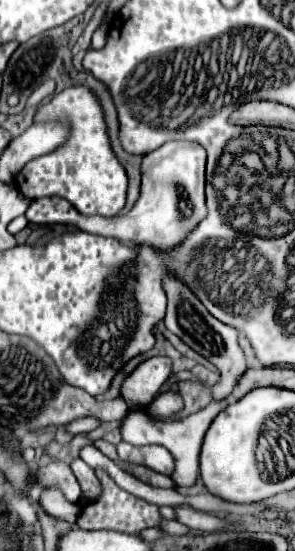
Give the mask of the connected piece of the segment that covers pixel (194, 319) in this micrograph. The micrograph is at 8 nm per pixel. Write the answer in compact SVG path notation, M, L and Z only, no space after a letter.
M166 276L164 278L164 288L168 294L168 312L164 318L166 328L176 334L182 342L186 342L192 350L196 350L198 354L202 354L206 360L210 360L222 374L220 382L214 386L214 400L224 400L230 396L232 388L236 386L236 380L244 374L246 366L246 358L244 352L238 344L238 332L232 326L226 326L224 322L216 320L202 304L200 300L196 300L196 296L192 296L192 292L188 292L188 288L184 288L184 284L180 284L180 280L176 280L174 276Z

